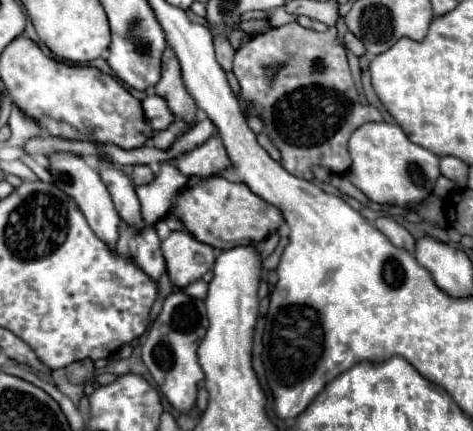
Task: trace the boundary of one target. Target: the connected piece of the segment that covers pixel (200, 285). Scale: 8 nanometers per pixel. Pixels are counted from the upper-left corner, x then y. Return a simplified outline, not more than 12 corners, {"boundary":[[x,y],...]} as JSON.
{"boundary":[[195,281],[187,289],[187,295],[205,299],[207,295],[207,283]]}

